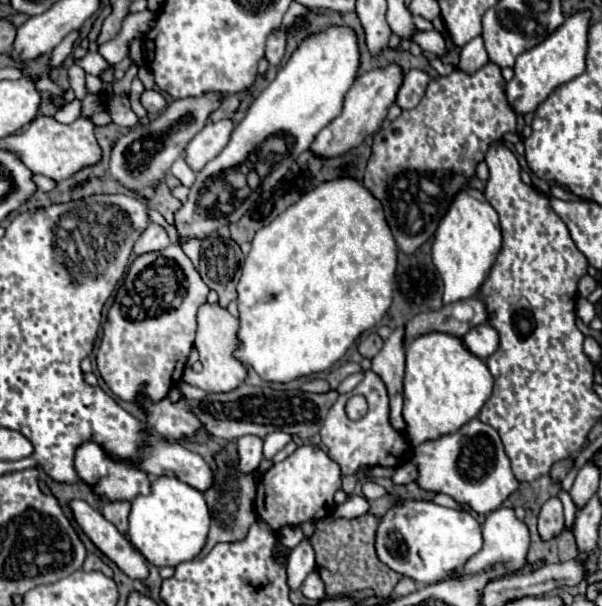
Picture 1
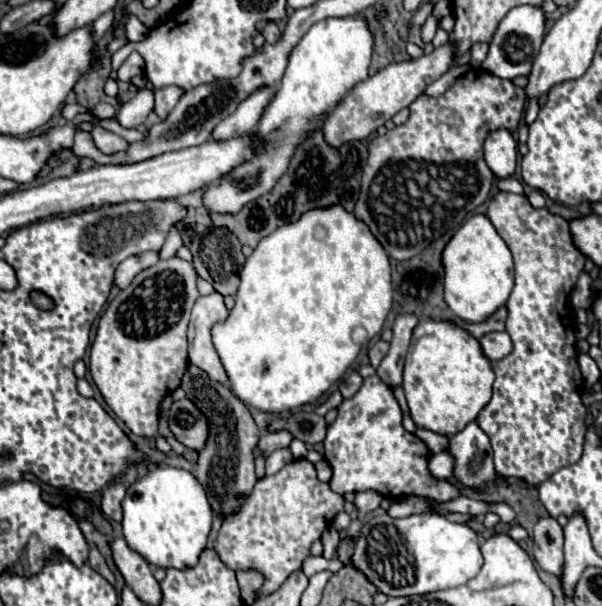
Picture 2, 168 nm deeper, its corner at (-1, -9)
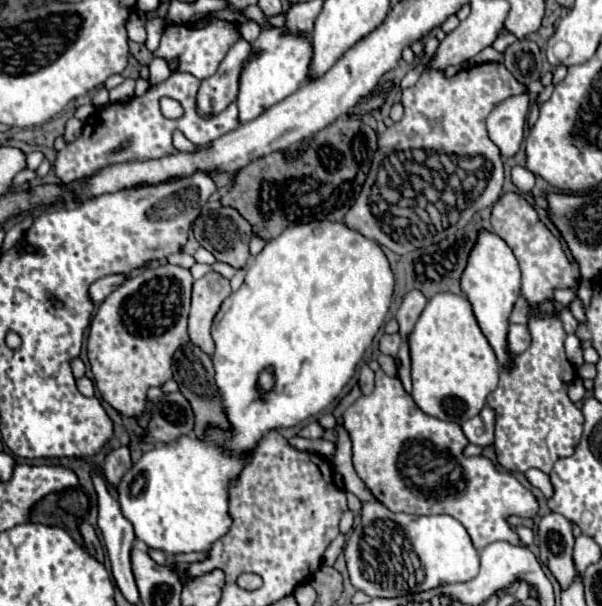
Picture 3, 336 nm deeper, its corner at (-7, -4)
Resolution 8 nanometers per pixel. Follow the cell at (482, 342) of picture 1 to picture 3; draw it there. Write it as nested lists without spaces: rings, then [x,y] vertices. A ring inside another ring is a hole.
[[[511,325],[507,333],[507,347],[511,353],[521,353],[529,347],[529,333],[525,325]]]

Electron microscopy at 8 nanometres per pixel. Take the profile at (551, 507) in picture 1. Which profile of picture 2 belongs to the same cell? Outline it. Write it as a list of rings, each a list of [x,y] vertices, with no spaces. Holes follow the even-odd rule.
[[[551,516],[541,518],[533,528],[535,542],[535,560],[537,564],[555,576],[563,570],[563,528]]]

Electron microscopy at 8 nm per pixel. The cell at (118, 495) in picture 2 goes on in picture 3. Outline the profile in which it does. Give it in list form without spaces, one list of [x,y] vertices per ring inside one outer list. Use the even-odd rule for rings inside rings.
[[[121,447],[121,449],[115,449],[107,459],[105,459],[105,479],[107,479],[107,485],[111,489],[117,489],[117,485],[121,483],[123,475],[131,469],[133,461],[131,461],[131,455],[129,455],[129,449],[127,447]]]

